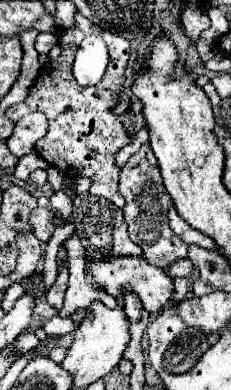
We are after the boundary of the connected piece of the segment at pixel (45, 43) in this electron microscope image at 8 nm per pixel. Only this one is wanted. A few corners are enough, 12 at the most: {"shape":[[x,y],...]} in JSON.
{"shape":[[39,34],[35,50],[47,54],[57,44],[55,34]]}

